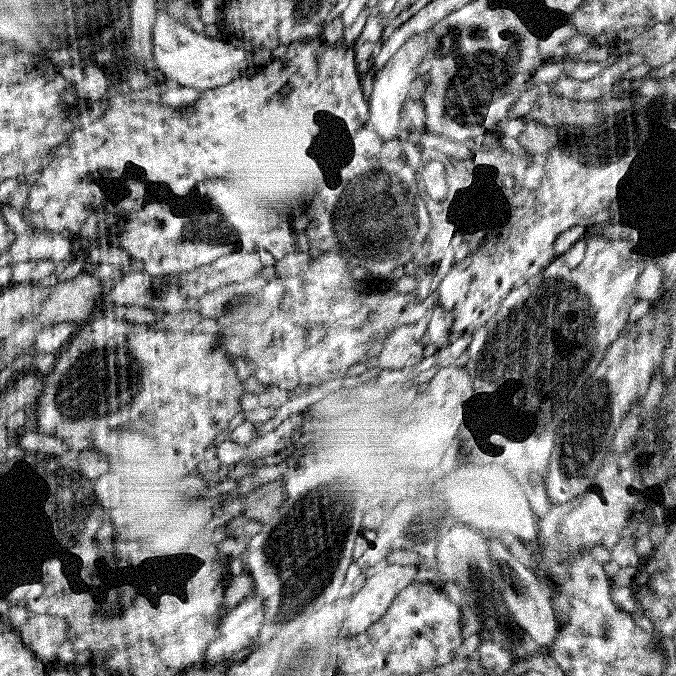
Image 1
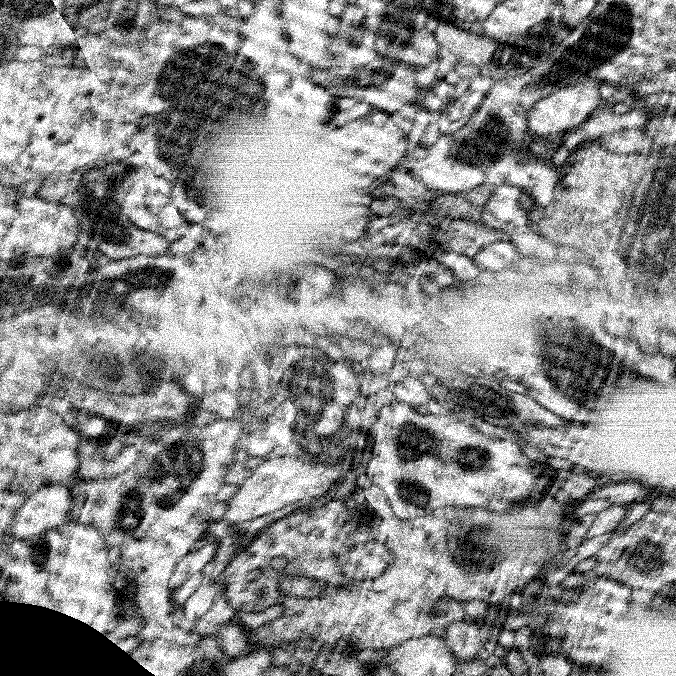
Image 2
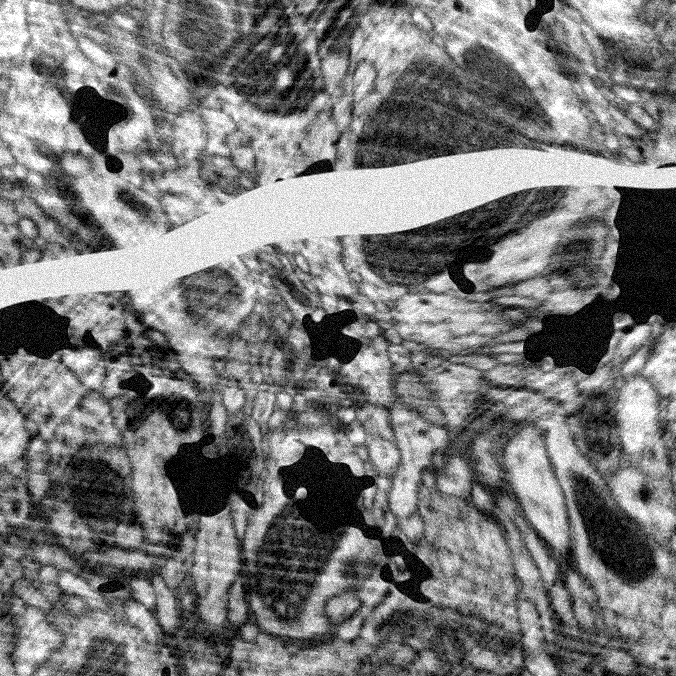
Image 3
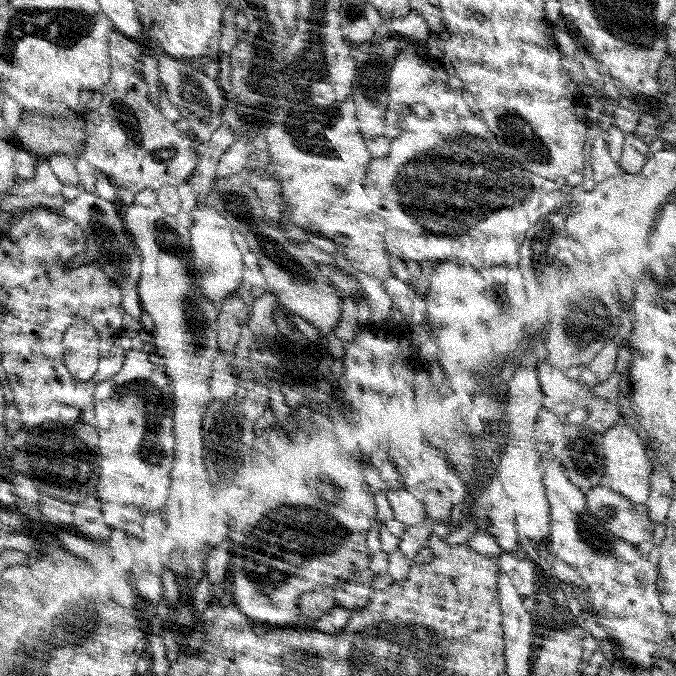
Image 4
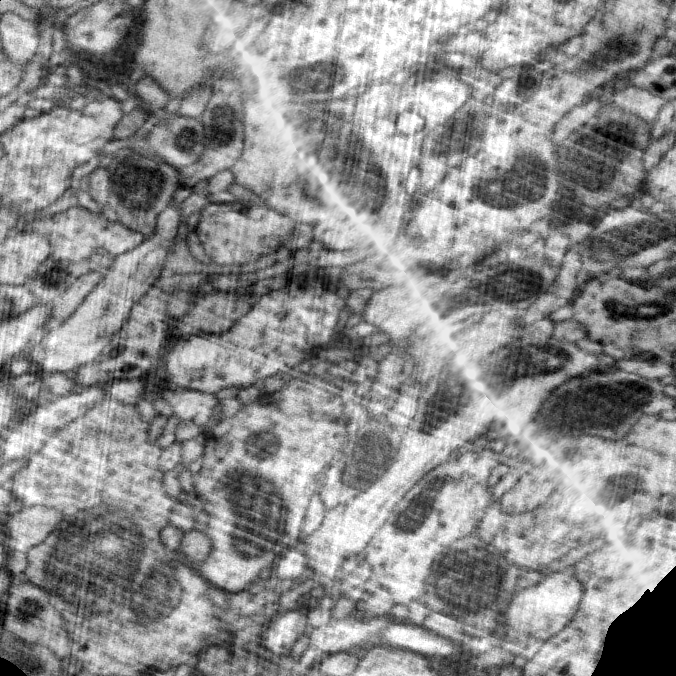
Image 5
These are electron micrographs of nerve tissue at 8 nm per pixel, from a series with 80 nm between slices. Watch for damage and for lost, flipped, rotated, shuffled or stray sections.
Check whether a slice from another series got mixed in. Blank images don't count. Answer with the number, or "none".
none

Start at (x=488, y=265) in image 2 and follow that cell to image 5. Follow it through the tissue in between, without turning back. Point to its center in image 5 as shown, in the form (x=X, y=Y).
(x=195, y=407)

